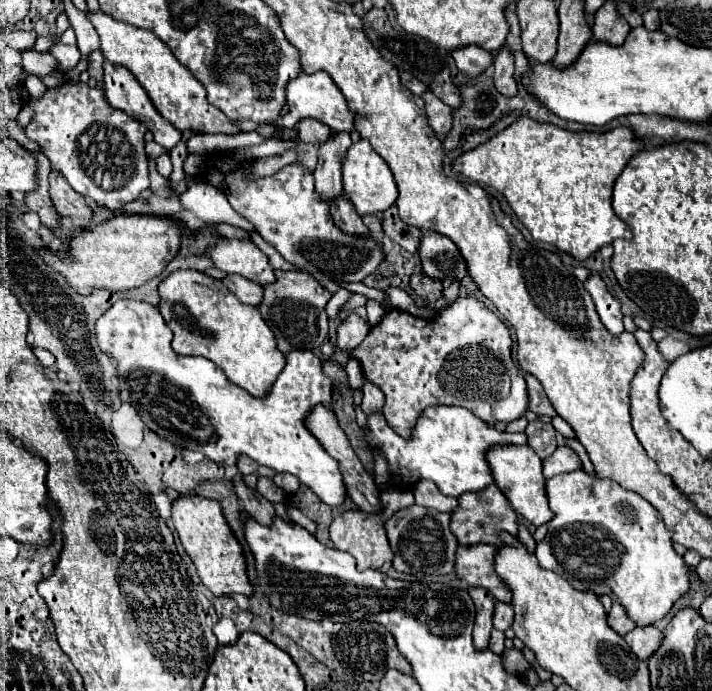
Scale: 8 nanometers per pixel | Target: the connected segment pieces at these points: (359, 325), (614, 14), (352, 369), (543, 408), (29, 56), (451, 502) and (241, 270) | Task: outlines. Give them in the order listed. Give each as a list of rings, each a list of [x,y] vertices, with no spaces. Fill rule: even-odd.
[[[348,315],[348,319],[338,327],[338,339],[336,339],[336,347],[344,349],[346,353],[350,353],[354,347],[358,347],[358,343],[366,337],[366,333],[370,331],[370,325],[360,319],[358,315]]]
[[[606,1],[596,13],[592,31],[594,31],[594,39],[598,39],[598,41],[606,41],[610,45],[622,45],[626,35],[630,33],[630,25],[618,13],[616,3]]]
[[[350,359],[344,371],[346,371],[346,375],[348,375],[350,387],[356,389],[356,391],[362,391],[362,381],[364,381],[364,379],[362,379],[362,369],[360,369],[358,361],[356,361],[356,359]]]
[[[526,375],[526,383],[528,383],[528,409],[534,413],[544,413],[548,417],[556,415],[552,403],[548,401],[540,381],[534,375]]]
[[[22,51],[22,61],[24,61],[24,71],[28,75],[50,75],[60,69],[60,63],[56,61],[54,55],[50,53],[38,53],[38,51]]]
[[[422,479],[418,481],[416,489],[414,489],[414,497],[416,497],[416,503],[418,505],[424,505],[424,507],[432,507],[436,511],[452,511],[454,505],[458,505],[458,499],[454,497],[446,497],[438,491],[438,487],[428,481],[428,479]]]
[[[220,239],[214,247],[208,249],[208,255],[214,265],[226,273],[242,275],[260,285],[270,285],[276,281],[268,257],[252,241]]]

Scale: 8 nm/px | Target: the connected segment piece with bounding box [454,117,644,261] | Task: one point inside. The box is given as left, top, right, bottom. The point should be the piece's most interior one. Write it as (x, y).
(559, 183)

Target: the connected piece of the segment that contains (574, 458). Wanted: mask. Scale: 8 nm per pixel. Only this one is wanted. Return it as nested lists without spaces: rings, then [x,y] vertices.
[[[562,445],[548,459],[544,459],[544,477],[550,479],[550,477],[554,477],[558,473],[568,473],[572,469],[578,469],[580,465],[582,463],[580,463],[578,455],[570,447]]]

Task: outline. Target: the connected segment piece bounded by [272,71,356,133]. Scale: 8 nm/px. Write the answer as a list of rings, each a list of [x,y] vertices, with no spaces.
[[[300,73],[294,81],[290,81],[288,89],[286,89],[286,103],[290,107],[290,113],[284,115],[284,117],[278,117],[276,121],[272,121],[274,125],[280,125],[280,127],[288,127],[288,129],[294,129],[294,125],[306,117],[312,117],[312,119],[318,119],[322,121],[324,125],[328,125],[332,131],[346,131],[350,133],[354,129],[354,119],[356,119],[356,113],[348,107],[346,103],[346,97],[342,95],[342,91],[336,87],[336,83],[330,79],[328,73],[314,73],[314,75],[306,75],[306,73]]]

